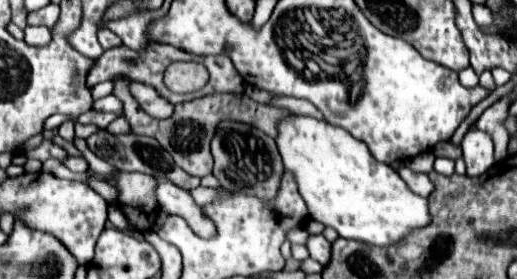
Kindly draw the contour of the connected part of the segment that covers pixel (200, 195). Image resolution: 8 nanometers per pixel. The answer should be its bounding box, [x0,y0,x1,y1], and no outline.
[190,186,216,206]

